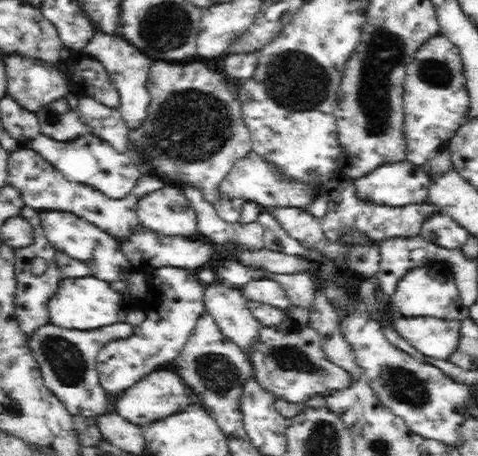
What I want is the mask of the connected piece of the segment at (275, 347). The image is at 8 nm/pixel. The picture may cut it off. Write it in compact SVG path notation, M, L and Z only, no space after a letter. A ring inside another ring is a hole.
M287 318L274 326L261 329L261 341L248 357L261 386L271 390L277 399L299 403L310 397L327 397L349 389L356 383L355 376L333 362L325 354L324 336L311 324L301 324Z

